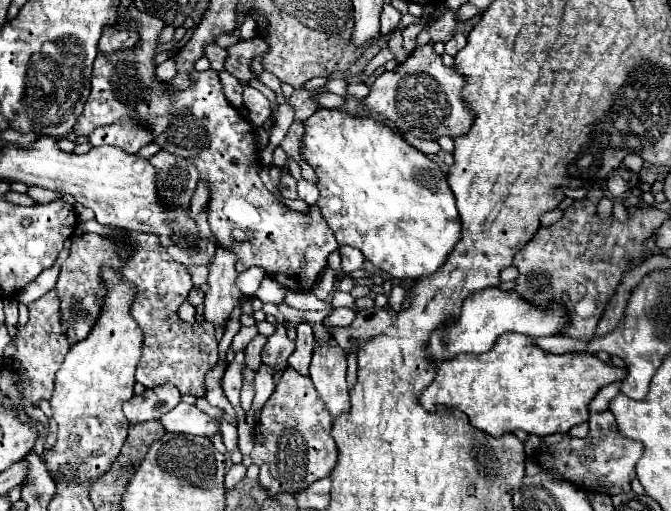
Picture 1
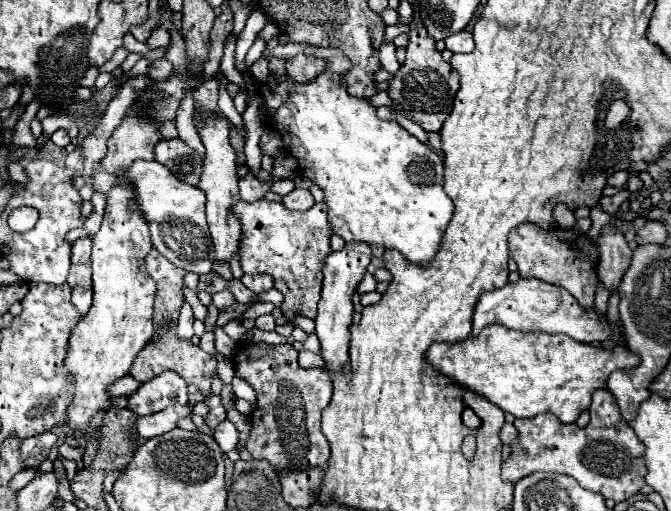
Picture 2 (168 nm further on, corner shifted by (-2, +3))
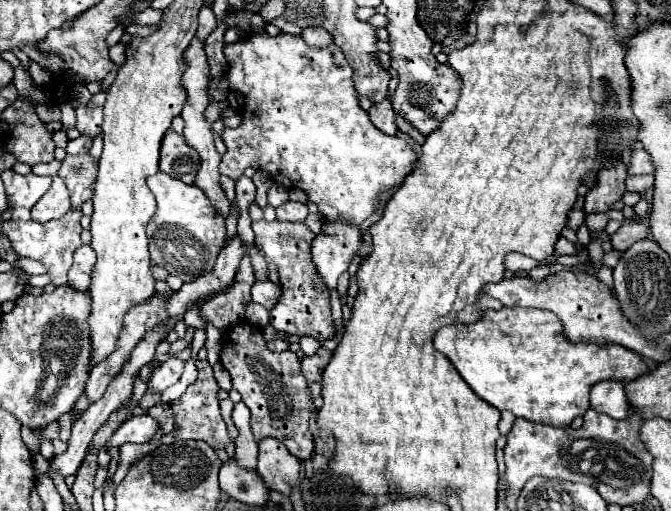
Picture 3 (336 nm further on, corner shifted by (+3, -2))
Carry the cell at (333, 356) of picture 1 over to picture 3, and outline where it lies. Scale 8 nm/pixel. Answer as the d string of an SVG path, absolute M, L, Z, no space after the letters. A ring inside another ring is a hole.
M325 222L321 234L315 238L311 254L317 274L325 288L333 292L337 278L349 268L351 260L361 248L361 230L357 226L343 226L343 222Z

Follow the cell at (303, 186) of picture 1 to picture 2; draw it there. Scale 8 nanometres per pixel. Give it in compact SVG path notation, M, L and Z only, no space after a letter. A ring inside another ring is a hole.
M294 189L292 193L283 196L282 203L290 210L306 211L314 205L314 197L308 189Z

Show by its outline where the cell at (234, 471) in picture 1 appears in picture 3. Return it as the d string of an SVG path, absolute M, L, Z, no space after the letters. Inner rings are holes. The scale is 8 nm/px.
M197 360L197 368L199 368L197 380L185 390L185 394L175 402L175 406L171 404L171 408L175 412L177 438L179 440L203 440L203 442L213 446L222 462L227 462L230 457L224 450L224 446L231 439L228 435L227 425L220 412L219 402L217 402L219 386L217 386L217 382L213 378L213 370L211 370L211 366L207 362Z

